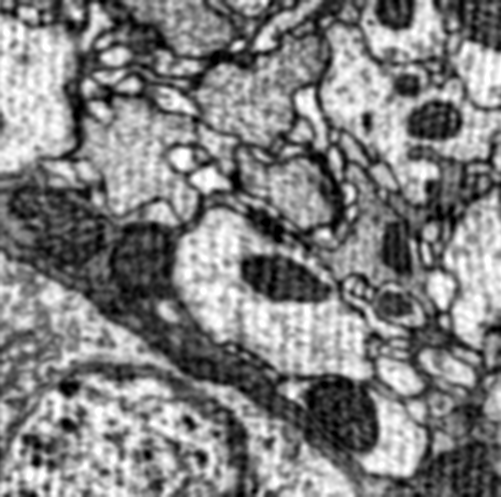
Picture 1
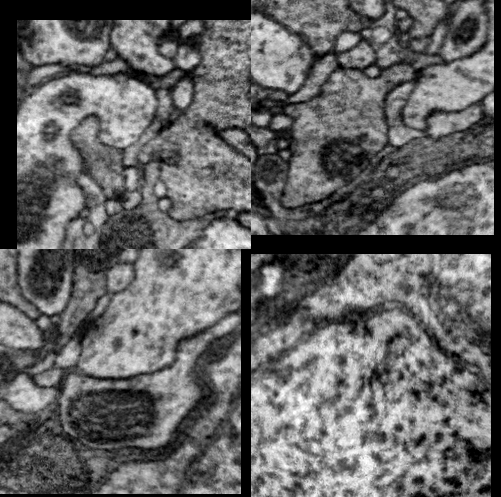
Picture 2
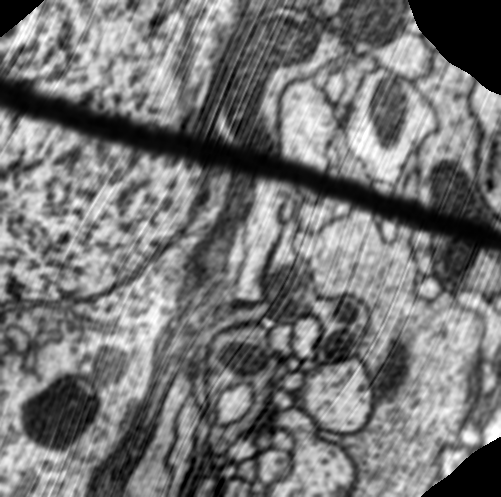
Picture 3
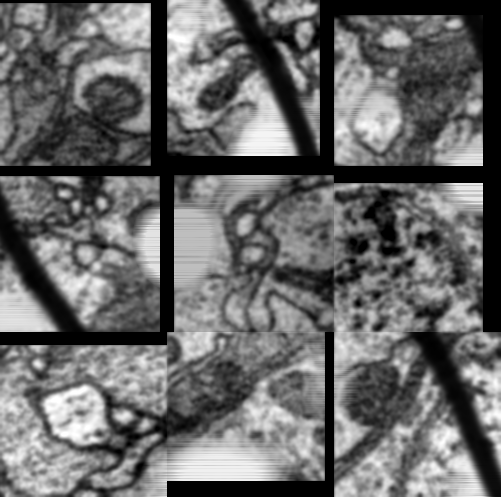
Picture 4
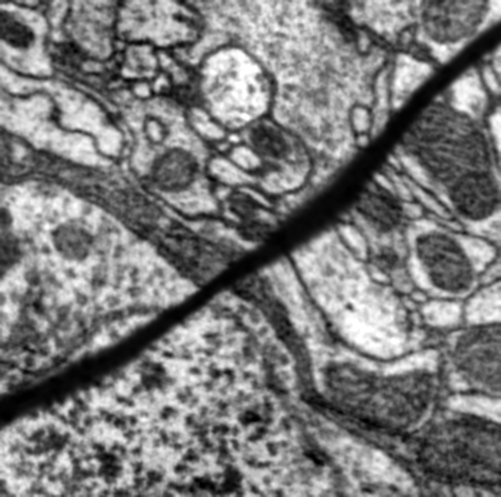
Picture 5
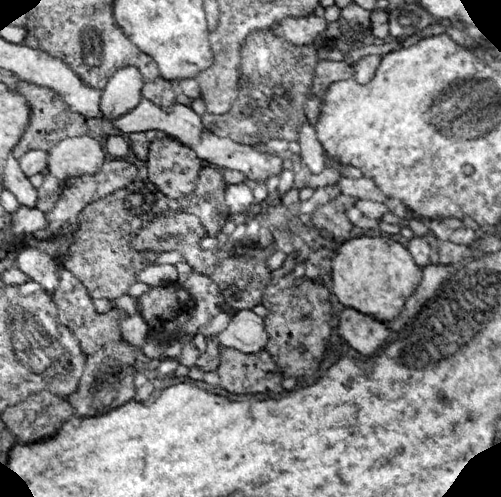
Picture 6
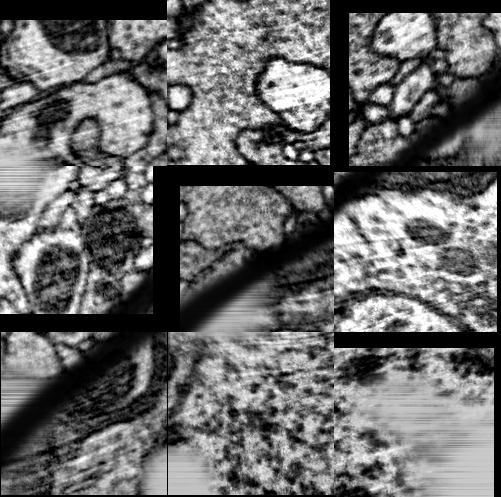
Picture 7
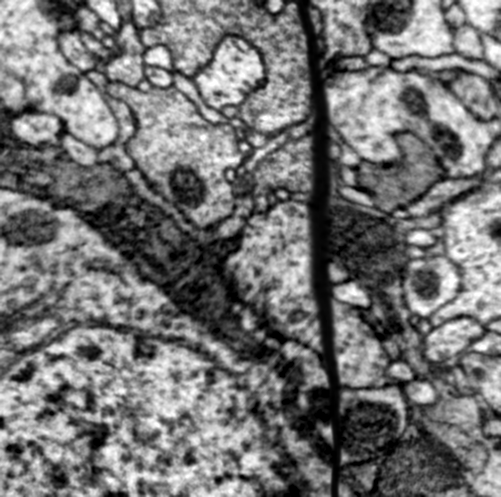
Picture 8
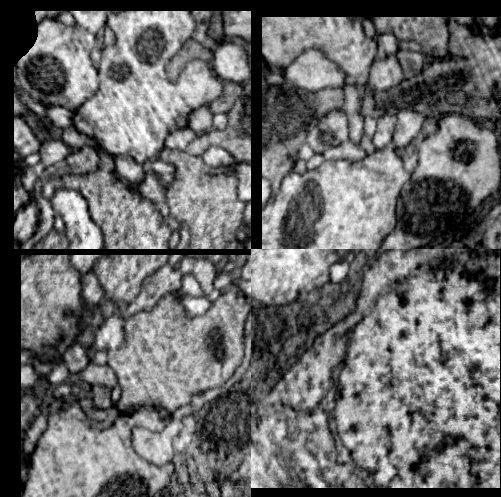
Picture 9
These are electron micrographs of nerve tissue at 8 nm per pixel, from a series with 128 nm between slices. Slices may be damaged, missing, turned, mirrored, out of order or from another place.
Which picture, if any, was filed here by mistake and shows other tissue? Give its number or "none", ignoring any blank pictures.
6

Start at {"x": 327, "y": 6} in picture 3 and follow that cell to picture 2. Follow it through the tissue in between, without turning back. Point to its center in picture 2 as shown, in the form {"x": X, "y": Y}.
{"x": 53, "y": 377}

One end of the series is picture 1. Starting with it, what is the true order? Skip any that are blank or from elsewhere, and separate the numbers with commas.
1, 9, 4, 8, 2, 7, 5, 3

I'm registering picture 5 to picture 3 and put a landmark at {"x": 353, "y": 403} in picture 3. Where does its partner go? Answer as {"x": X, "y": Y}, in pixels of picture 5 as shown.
{"x": 240, "y": 69}

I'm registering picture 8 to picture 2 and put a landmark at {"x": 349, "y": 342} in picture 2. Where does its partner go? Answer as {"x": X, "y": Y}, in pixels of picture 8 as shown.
{"x": 152, "y": 345}

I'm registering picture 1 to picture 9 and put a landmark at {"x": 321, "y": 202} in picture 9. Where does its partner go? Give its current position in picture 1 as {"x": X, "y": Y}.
{"x": 322, "y": 303}

